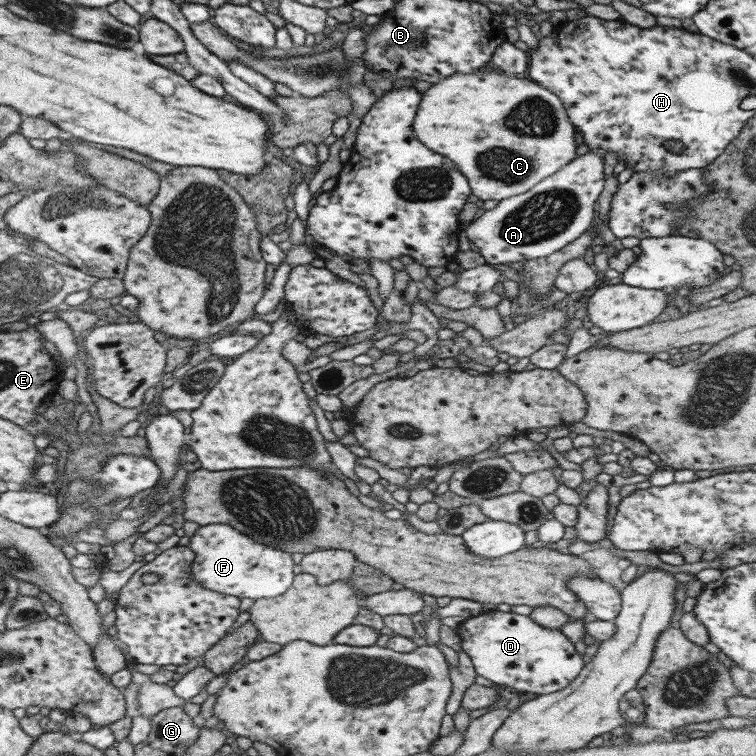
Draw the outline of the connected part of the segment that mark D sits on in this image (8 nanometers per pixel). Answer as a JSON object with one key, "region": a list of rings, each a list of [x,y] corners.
{"region":[[[488,611],[466,619],[458,628],[462,649],[468,654],[477,675],[520,693],[543,695],[564,689],[584,669],[584,660],[561,630],[545,628],[529,616]]]}

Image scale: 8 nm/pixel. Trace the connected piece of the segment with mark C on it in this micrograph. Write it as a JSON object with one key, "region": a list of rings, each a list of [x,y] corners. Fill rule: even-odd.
{"region":[[[484,69],[470,74],[454,73],[434,83],[422,96],[413,124],[415,136],[429,150],[452,160],[466,176],[471,194],[481,201],[504,201],[525,194],[577,158],[577,129],[569,120],[564,103],[550,89],[536,84],[526,75]]]}

